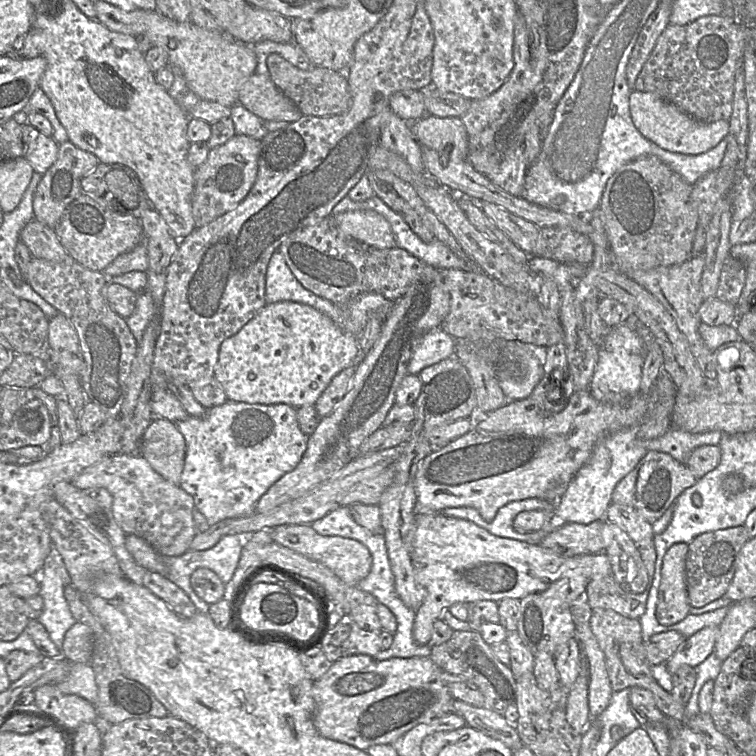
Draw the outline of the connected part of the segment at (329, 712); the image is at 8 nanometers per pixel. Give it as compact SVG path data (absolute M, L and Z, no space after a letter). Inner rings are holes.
M369 655L342 657L333 662L330 669L313 683L314 726L321 736L361 750L377 744L392 744L416 725L452 713L454 698L441 681L442 672L429 657L388 660L376 660Z

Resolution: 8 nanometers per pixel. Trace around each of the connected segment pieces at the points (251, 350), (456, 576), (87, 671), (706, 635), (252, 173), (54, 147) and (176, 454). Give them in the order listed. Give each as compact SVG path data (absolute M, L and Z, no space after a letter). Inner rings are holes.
M296 302L266 304L219 348L214 378L229 401L248 404L315 405L341 370L357 364L358 337L344 332L329 316Z
M441 512L417 515L410 555L415 578L427 591L426 598L415 612L412 629L413 638L419 645L430 642L433 623L441 619L442 613L455 603L469 604L480 600L499 602L505 598L520 600L528 594L546 590L563 577L585 576L591 580L593 577L608 576L605 565L595 565L595 559L607 559L603 552L561 556L537 544L493 535L469 520L447 516Z
M71 663L67 677L56 685L60 691L79 695L95 706L98 698L98 686L89 663Z
M718 626L706 627L687 638L666 661L667 670L673 674L683 665L696 667L714 653L714 646L719 634Z
M237 134L210 150L206 161L194 172L191 206L196 227L222 216L247 196L257 177L260 151L261 140Z
M26 123L21 125L25 144L25 159L32 165L35 172L43 175L56 161L59 144L52 136L46 136Z
M154 417L141 438L139 453L159 475L179 485L186 442L176 423Z

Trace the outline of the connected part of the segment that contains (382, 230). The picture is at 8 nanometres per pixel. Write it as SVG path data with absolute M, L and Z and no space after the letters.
M347 211L334 218L340 231L350 238L377 249L396 247L389 222L375 211Z

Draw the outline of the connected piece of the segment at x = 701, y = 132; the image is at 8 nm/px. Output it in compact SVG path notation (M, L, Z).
M631 90L629 109L633 124L639 132L659 147L671 152L701 154L715 147L729 133L727 120L699 121L653 92Z

